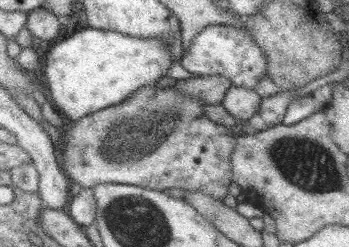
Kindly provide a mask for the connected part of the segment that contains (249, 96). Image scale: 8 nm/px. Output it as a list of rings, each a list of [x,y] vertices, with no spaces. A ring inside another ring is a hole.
[[[232,85],[221,105],[237,120],[248,122],[260,110],[261,100],[254,89]]]

